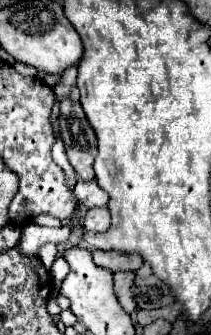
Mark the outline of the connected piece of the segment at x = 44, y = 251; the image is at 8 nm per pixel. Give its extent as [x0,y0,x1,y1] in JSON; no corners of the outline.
[39,244,57,271]

